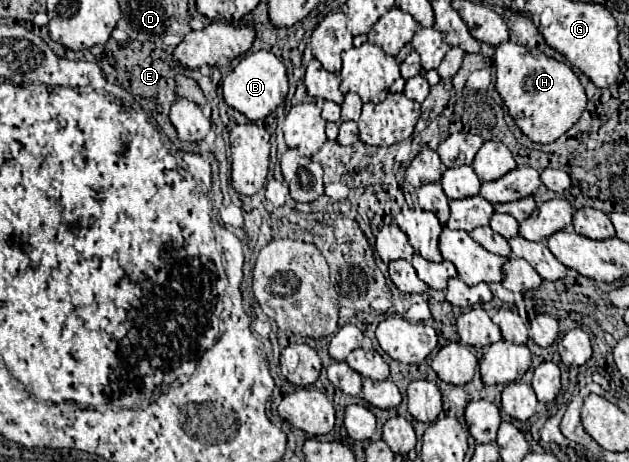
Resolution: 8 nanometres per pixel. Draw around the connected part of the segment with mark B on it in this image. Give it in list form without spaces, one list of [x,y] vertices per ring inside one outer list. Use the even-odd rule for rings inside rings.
[[[257,51],[239,61],[239,65],[221,83],[223,99],[229,107],[243,113],[249,121],[259,121],[273,113],[287,97],[287,69],[271,51]]]

